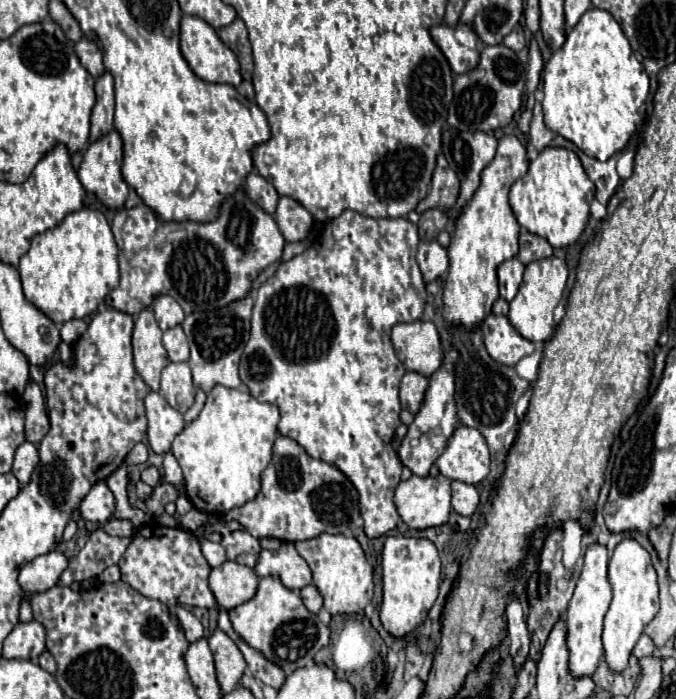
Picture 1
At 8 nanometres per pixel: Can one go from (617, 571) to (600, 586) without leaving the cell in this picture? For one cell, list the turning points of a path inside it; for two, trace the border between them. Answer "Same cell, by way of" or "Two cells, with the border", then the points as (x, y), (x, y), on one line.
Two cells, with the border (603, 658), (603, 620), (606, 616), (606, 613), (608, 612), (613, 597), (612, 586), (610, 580), (608, 579), (608, 563), (610, 555)

